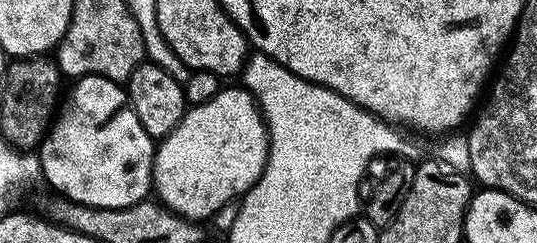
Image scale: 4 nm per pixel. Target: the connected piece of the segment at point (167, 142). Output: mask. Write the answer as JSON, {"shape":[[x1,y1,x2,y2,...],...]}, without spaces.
{"shape":[[224,85,210,101,189,106,176,128,159,140,152,157,154,195,165,207,182,217,205,221,215,211,222,210,232,198,235,200,245,195,262,177,267,160,268,127,255,97,242,85]]}

